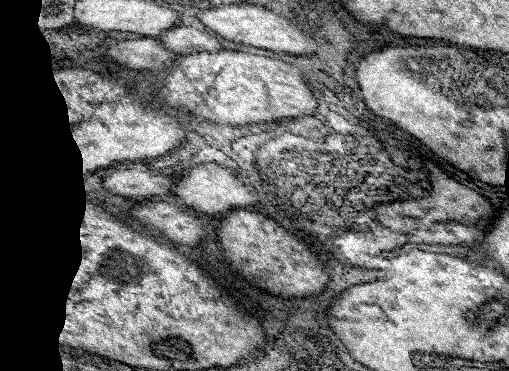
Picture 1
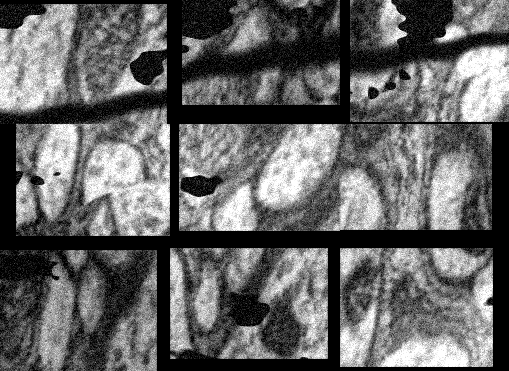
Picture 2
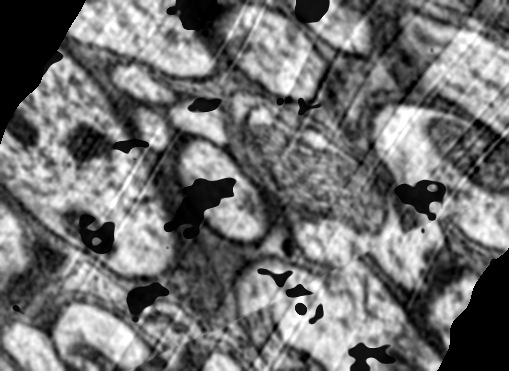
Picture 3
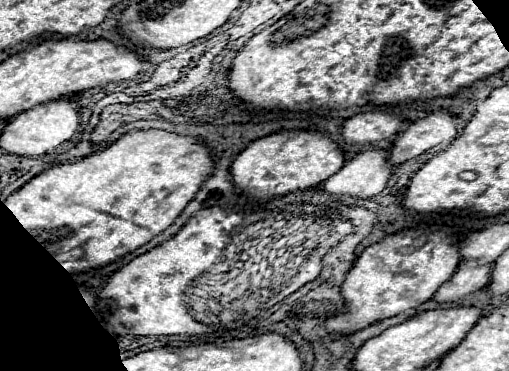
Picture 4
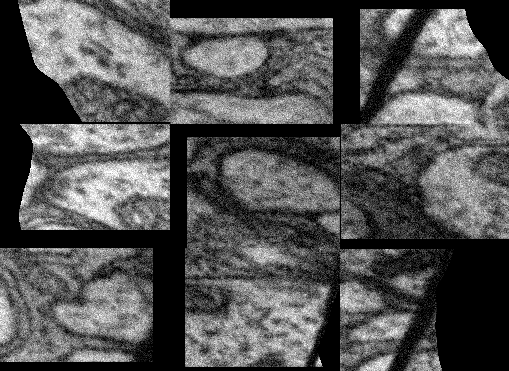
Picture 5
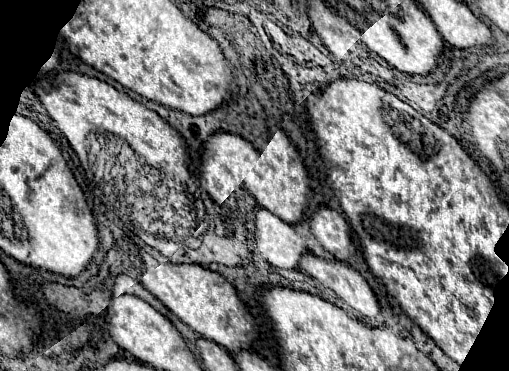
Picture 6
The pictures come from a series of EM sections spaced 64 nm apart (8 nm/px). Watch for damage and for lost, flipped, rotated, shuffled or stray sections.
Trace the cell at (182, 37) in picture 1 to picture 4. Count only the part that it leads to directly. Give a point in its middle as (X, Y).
(468, 276)

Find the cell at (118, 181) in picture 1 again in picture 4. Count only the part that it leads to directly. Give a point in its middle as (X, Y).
(427, 132)

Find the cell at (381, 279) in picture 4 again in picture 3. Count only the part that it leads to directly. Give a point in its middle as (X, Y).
(272, 51)

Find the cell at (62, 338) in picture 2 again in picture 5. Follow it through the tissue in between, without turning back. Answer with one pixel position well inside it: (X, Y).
(423, 111)

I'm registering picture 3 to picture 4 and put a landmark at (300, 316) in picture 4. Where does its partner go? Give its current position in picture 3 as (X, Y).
(352, 127)

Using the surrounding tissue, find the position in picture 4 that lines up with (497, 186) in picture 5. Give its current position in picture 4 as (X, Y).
(291, 52)

